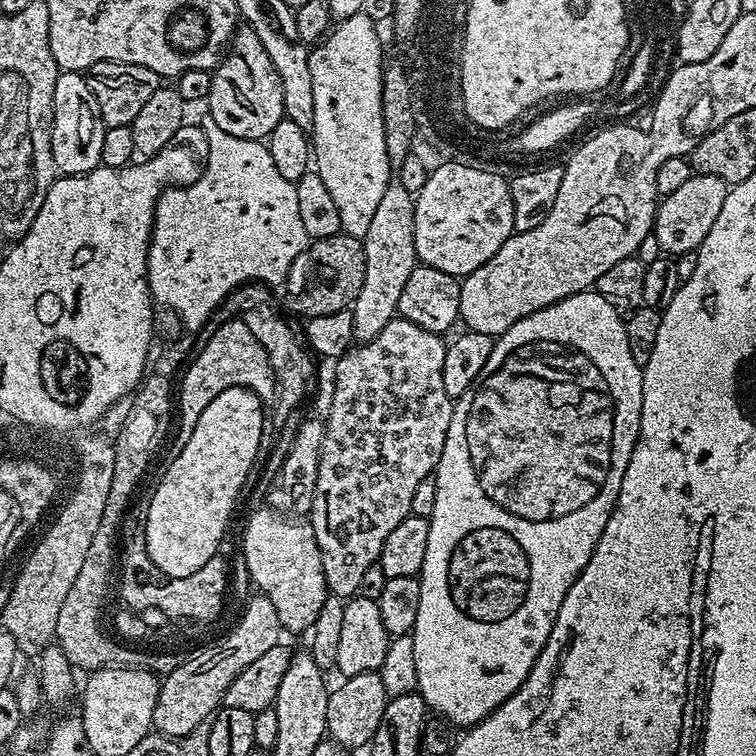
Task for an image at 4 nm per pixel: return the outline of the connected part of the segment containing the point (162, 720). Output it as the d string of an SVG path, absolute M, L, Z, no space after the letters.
M256 597L244 608L244 617L233 626L232 632L192 655L190 662L183 663L173 673L165 675L157 696L153 714L155 731L161 736L185 736L198 725L205 723L221 707L224 691L257 658L262 658L270 646L281 643L280 619L268 597Z

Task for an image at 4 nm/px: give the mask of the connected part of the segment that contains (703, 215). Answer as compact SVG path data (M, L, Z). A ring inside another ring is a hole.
M693 174L690 182L674 190L674 194L663 197L656 208L654 225L661 253L675 258L683 252L695 252L714 227L718 213L722 210L722 202L726 202L729 187L726 182L722 182L722 178Z

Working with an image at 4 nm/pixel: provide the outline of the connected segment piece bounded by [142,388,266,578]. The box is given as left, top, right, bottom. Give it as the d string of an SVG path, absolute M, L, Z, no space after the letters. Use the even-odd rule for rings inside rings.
M231 388L222 390L198 418L198 426L190 430L190 438L173 460L167 461L164 477L160 485L152 492L152 501L148 504L148 517L144 520L142 534L146 538L149 558L162 574L170 578L186 578L194 570L202 570L210 558L221 551L224 531L228 528L228 519L236 508L236 499L256 464L256 455L260 452L260 439L266 426L265 405L249 388Z

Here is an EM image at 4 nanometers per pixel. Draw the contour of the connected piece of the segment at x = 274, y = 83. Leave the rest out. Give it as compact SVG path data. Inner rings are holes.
M240 26L233 32L226 55L212 72L206 107L207 115L215 124L222 126L226 134L247 140L263 141L272 133L274 126L285 119L278 70L274 70L270 54L266 54L265 47L258 42L258 34L254 34L252 28Z

